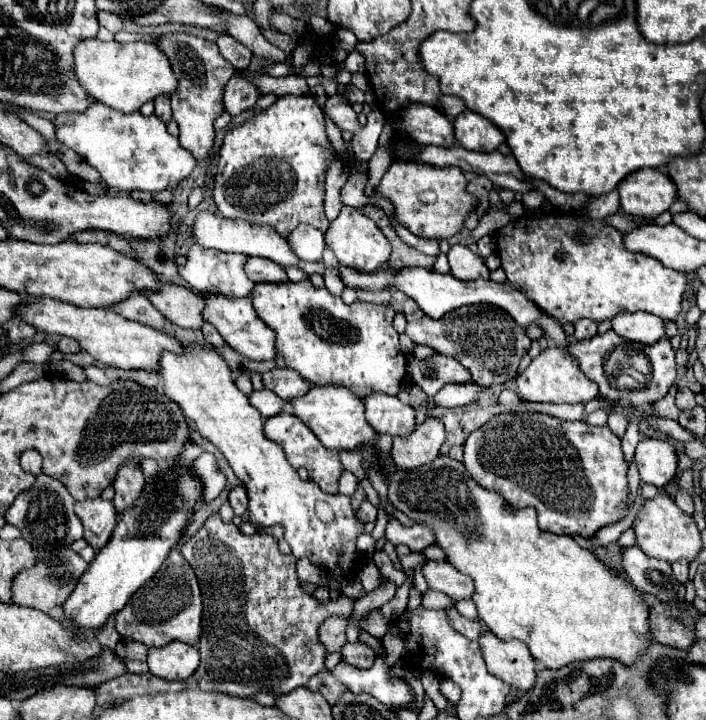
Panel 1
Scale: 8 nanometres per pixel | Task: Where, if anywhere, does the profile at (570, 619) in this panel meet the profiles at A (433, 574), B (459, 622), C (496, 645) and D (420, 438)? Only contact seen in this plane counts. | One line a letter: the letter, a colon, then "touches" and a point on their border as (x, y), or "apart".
A: touches (463, 575)
B: touches (483, 623)
C: touches (514, 639)
D: touches (410, 468)

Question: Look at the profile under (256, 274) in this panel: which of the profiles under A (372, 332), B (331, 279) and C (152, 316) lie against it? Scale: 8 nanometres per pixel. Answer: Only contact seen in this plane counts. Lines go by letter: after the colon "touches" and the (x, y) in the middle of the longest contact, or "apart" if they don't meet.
A: touches (271, 282)
B: apart
C: apart

